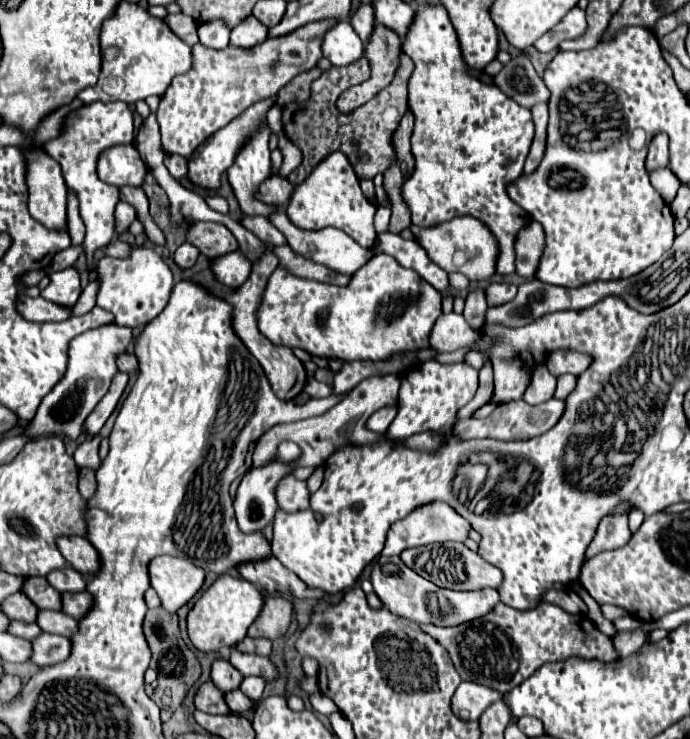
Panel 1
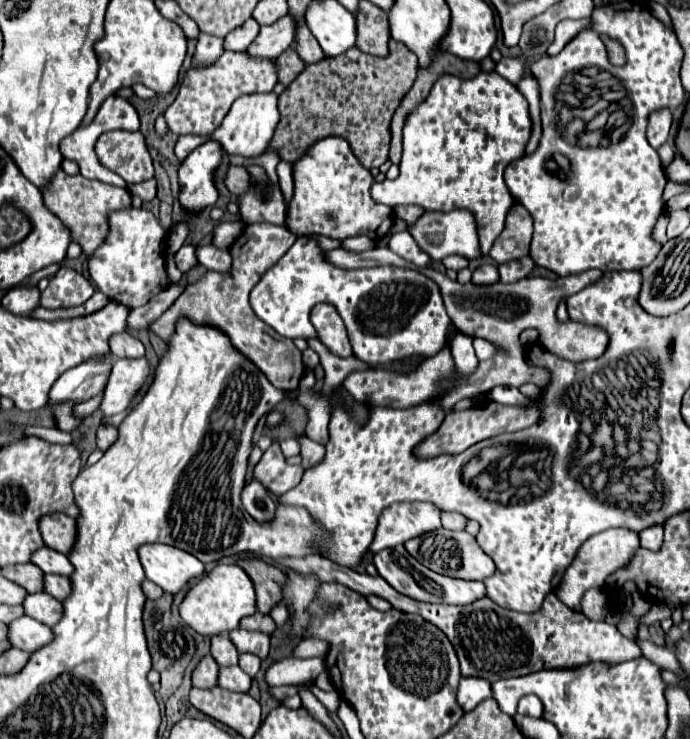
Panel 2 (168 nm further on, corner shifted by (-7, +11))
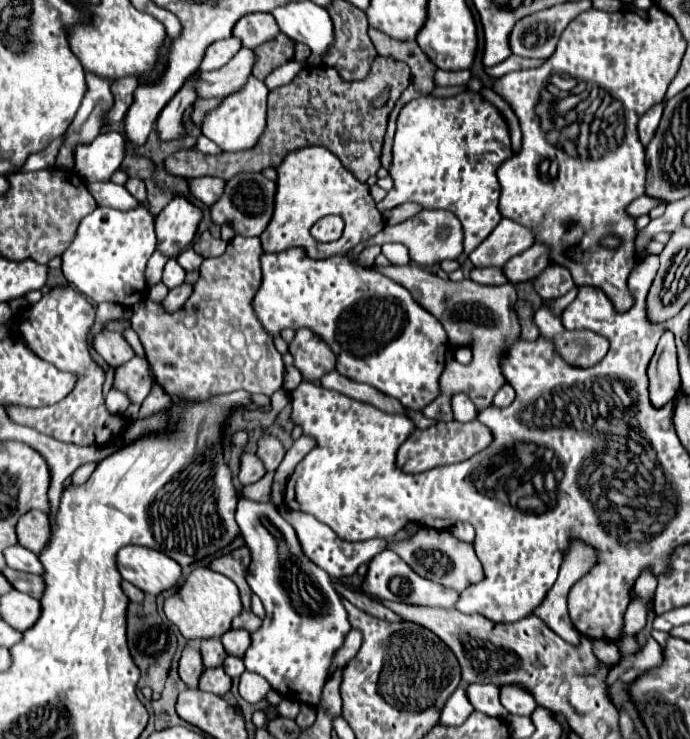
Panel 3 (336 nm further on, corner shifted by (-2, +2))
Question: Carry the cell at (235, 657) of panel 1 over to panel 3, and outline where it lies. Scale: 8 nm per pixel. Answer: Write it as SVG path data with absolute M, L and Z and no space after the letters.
M230 629L228 633L224 633L220 641L228 651L228 655L236 655L236 657L244 657L244 653L248 651L248 645L252 643L250 633L244 629Z

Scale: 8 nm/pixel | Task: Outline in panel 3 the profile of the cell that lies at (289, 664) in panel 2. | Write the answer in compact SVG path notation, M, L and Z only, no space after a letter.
M246 671L240 677L240 695L248 703L260 703L262 699L266 699L268 691L272 691L272 685L264 677L260 677L256 673L250 673L250 671Z

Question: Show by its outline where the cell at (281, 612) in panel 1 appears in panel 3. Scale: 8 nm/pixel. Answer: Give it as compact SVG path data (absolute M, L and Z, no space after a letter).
M246 547L236 549L230 555L214 559L210 563L212 571L218 571L218 573L230 577L238 585L244 609L250 609L250 605L252 605L252 589L248 589L248 581L246 581L248 565L250 565L250 551Z

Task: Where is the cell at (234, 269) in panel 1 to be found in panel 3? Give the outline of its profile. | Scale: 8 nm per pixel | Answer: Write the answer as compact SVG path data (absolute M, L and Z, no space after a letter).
M192 247L184 249L184 251L180 253L180 257L178 257L178 263L180 263L180 265L186 269L186 271L194 271L194 269L200 269L202 261L204 261L204 257L202 257L200 253L196 253Z

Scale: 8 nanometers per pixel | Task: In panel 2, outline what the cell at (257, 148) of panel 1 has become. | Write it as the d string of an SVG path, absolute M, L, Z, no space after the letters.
M255 92L255 94L245 94L237 98L219 124L219 128L211 134L215 142L223 146L229 154L239 154L239 156L261 156L263 150L267 148L269 140L273 138L273 130L279 120L279 110L277 110L277 94L275 92Z

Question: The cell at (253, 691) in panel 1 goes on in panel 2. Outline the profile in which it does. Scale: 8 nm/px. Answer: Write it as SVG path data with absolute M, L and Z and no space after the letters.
M249 652L239 654L239 668L253 678L253 676L259 672L259 668L261 668L261 660L259 660L257 656L249 654Z

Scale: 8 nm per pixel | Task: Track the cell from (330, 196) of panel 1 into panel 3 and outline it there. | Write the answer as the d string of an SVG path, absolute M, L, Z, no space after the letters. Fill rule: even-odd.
M306 147L296 149L284 157L276 181L276 207L274 217L266 231L260 235L262 247L266 253L280 253L290 247L304 247L312 259L326 259L332 255L346 255L358 243L372 239L378 231L384 229L382 213L376 209L376 201L370 195L366 183L360 183L342 167L340 159L334 153L328 153L324 147ZM340 215L344 219L344 233L338 241L320 243L312 239L310 227L326 217Z

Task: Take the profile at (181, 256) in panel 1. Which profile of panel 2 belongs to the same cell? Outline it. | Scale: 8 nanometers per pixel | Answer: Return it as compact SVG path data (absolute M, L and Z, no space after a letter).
M183 244L179 248L179 252L175 254L175 264L177 268L185 274L187 270L191 270L195 264L197 264L197 258L195 258L195 248L189 246L189 244Z

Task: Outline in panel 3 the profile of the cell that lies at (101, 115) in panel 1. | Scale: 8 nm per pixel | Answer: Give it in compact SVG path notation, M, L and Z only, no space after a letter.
M102 131L88 145L76 145L74 163L76 171L86 183L106 183L120 167L126 155L126 139L118 131Z

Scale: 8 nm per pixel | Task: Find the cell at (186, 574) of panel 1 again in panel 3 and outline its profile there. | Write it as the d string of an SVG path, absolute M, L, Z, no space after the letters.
M128 545L118 551L120 575L150 595L160 595L176 587L182 579L182 567L168 555L148 549Z

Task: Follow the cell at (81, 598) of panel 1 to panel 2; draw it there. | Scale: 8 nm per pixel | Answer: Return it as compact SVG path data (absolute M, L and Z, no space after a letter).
M43 574L43 592L51 594L57 600L63 600L71 592L69 578L59 576L59 574Z

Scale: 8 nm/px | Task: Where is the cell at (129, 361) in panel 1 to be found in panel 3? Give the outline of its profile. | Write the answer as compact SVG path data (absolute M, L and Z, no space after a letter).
M108 329L94 337L94 349L104 357L110 367L120 367L134 357L134 351L126 343L126 339L120 333L112 333Z

